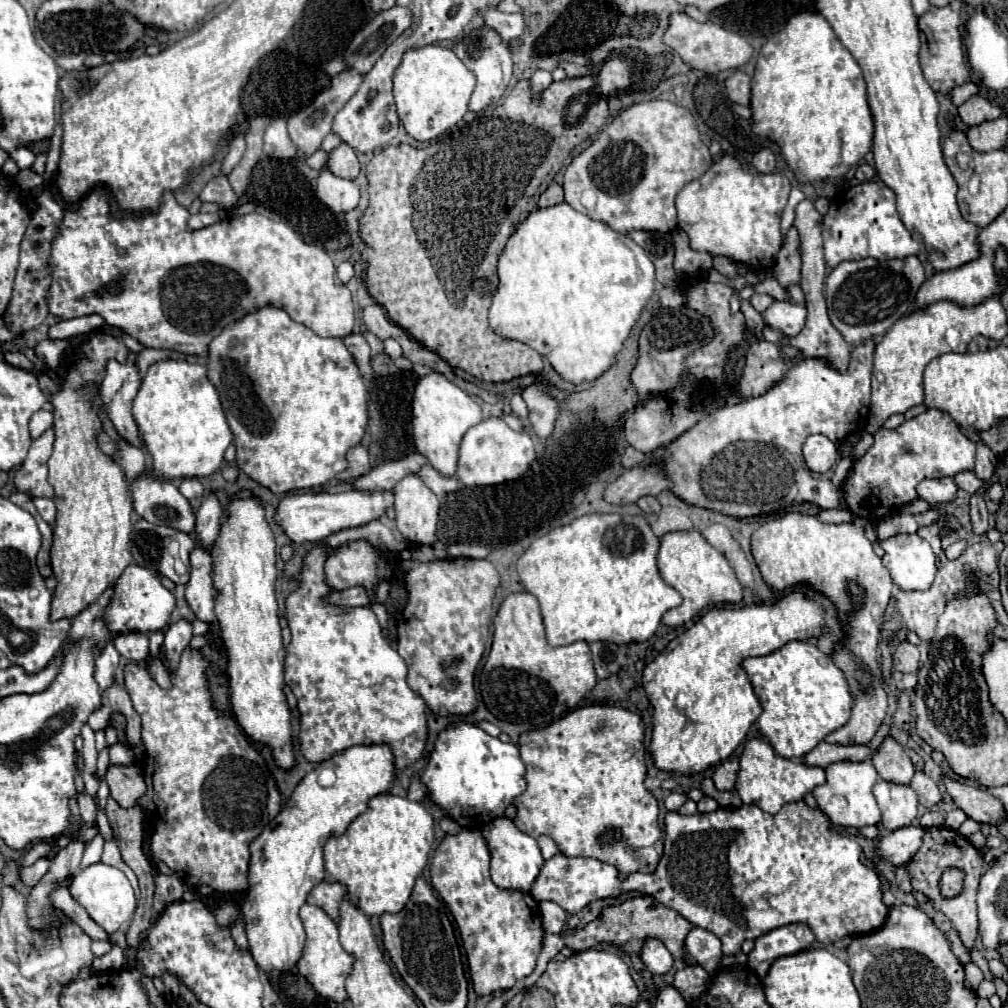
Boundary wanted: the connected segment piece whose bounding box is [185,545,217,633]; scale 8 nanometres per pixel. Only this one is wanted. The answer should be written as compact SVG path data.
M193 549L191 553L191 579L185 589L185 597L195 615L213 625L213 633L217 627L217 617L213 613L213 581L209 581L209 569L213 563L209 561L209 553L201 553L201 549Z

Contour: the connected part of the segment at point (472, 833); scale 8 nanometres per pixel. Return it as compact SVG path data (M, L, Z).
M461 829L457 835L447 835L435 851L431 863L431 883L441 895L441 899L451 909L455 923L459 927L463 947L467 951L469 973L473 979L473 989L477 995L491 995L495 991L511 989L519 979L533 973L537 957L541 953L543 925L539 915L539 903L523 891L503 891L489 877L489 849L479 829Z

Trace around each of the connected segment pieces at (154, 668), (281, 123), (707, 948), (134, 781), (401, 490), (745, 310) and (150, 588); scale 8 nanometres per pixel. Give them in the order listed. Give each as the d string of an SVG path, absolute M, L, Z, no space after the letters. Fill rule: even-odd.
M149 655L149 657L147 657L147 665L149 665L149 669L151 669L153 679L155 679L155 681L157 681L161 687L167 687L167 689L169 689L171 681L169 681L169 673L167 673L167 669L165 669L163 661L161 661L159 657Z
M275 119L263 135L263 153L275 159L291 159L295 155L293 141L289 141L285 119Z
M695 927L685 939L685 949L691 961L701 965L707 973L717 973L721 967L721 941L711 931Z
M109 765L107 783L111 789L111 797L121 807L133 807L147 789L137 765Z
M413 473L395 485L397 529L417 545L433 545L437 541L439 501L435 493Z
M741 299L741 313L745 315L745 321L747 321L747 329L753 333L753 335L757 335L757 337L761 337L761 331L763 331L763 319L761 319L761 315L749 305L749 301L745 301L745 299Z
M131 563L117 581L117 593L105 613L105 619L111 627L111 633L127 633L133 629L149 633L149 631L163 629L173 609L175 609L175 597L169 589L163 587L161 575L153 569Z

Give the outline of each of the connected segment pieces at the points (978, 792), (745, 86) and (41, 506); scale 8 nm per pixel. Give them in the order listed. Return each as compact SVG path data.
M943 775L943 787L957 803L957 807L963 809L971 819L989 825L999 825L1005 819L1005 811L1001 809L1001 803L995 797L991 797L987 791L965 785L947 775Z
M735 71L725 79L725 93L731 101L739 105L749 105L751 101L751 79L743 71Z
M37 497L33 499L39 515L53 527L55 525L55 503L51 499L45 499L45 497Z

